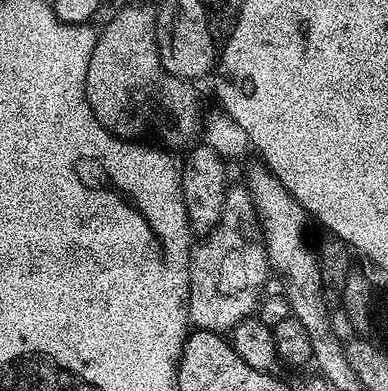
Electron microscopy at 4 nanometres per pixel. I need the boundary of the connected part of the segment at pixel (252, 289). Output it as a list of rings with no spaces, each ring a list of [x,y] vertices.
[[[230,230],[230,234],[218,234],[218,238],[207,237],[199,242],[202,243],[193,247],[190,259],[190,326],[199,330],[211,330],[213,334],[230,332],[255,313],[260,302],[258,293],[264,290],[267,282],[262,278],[238,278],[238,234],[234,234],[234,230]]]

